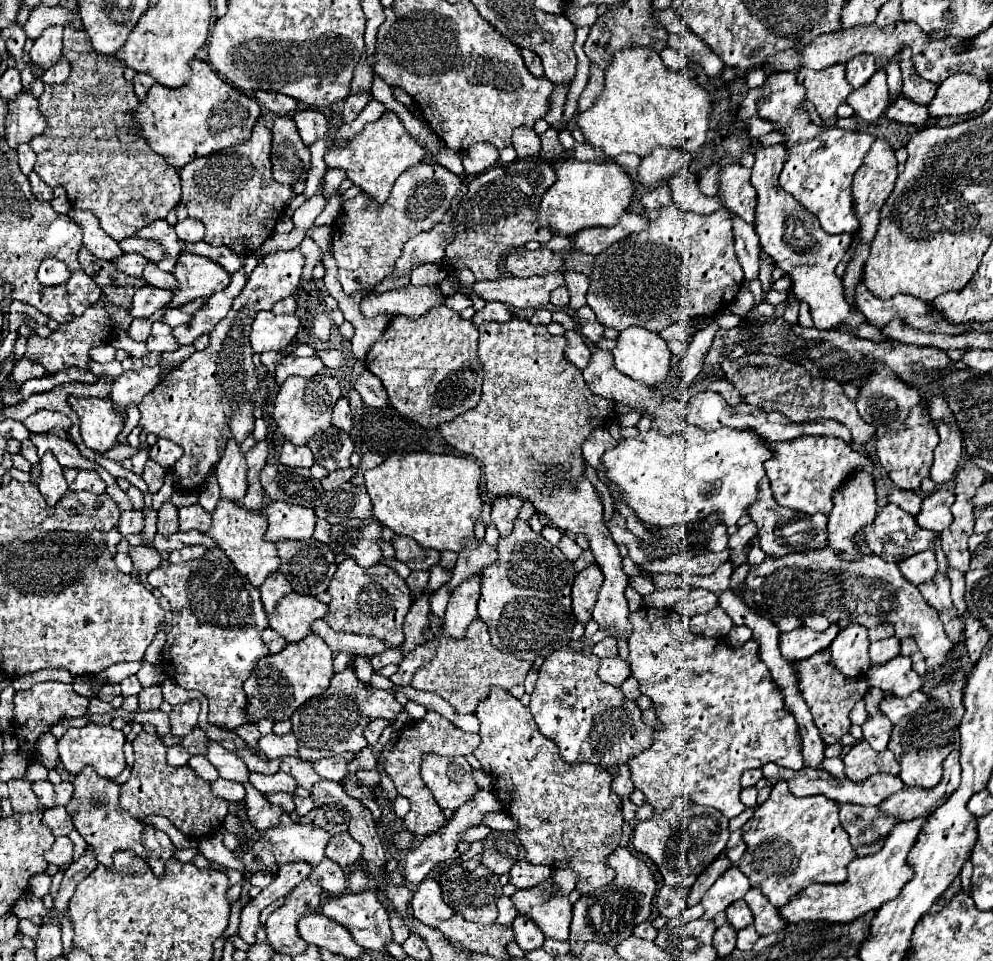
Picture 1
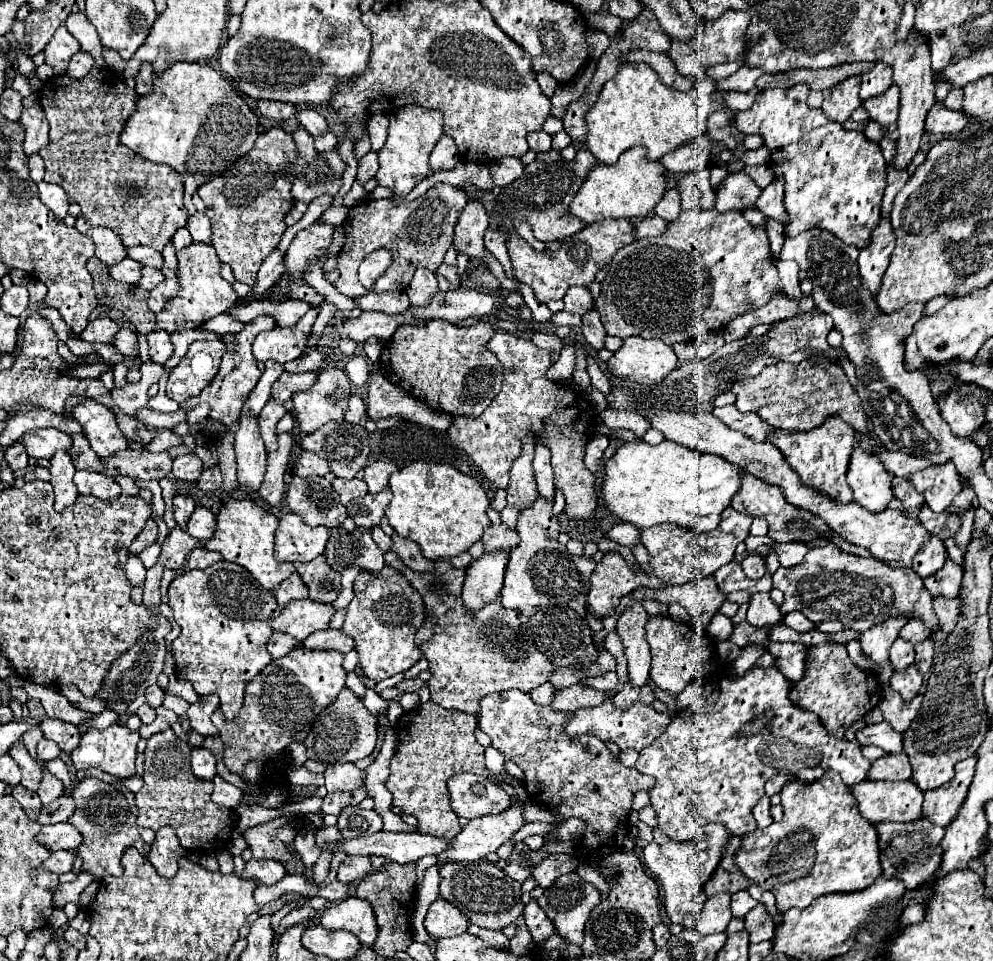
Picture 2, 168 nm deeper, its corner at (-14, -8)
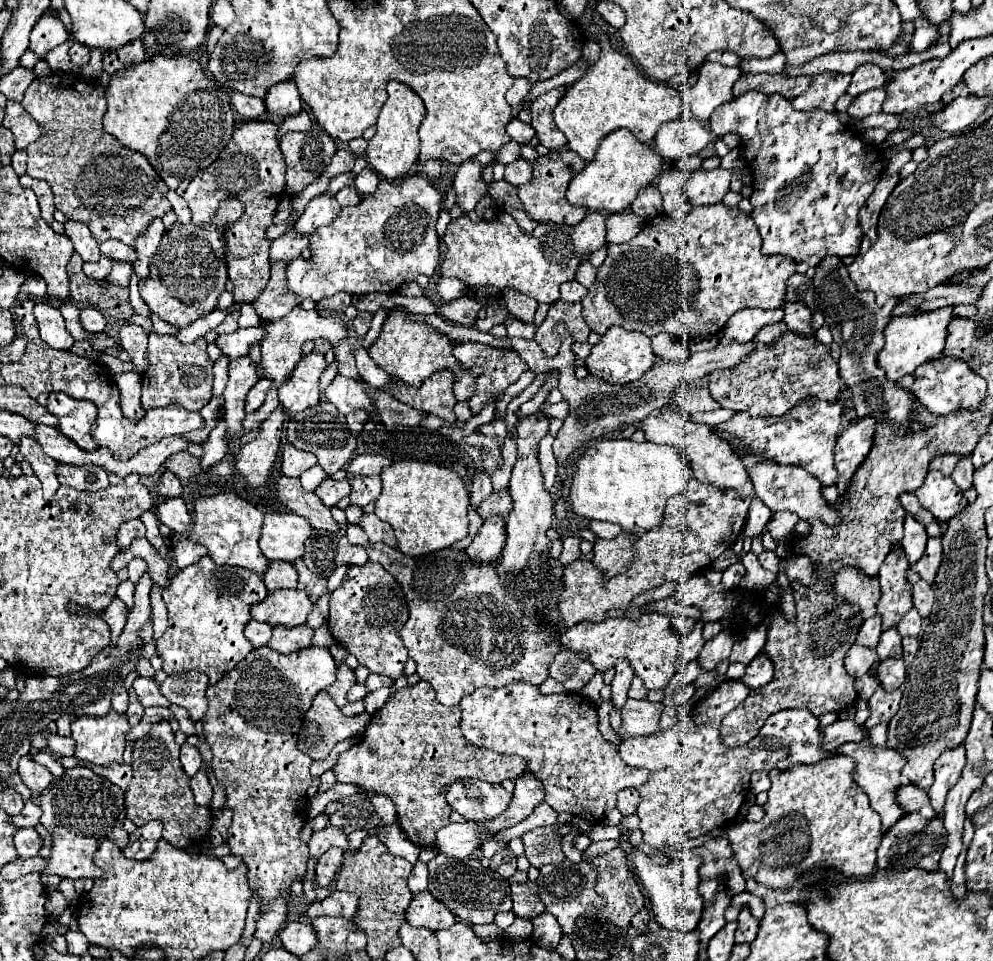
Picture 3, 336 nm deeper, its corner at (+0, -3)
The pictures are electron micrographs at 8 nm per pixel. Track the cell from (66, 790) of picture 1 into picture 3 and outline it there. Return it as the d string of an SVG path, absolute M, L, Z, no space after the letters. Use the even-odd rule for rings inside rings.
M27 800L23 812L17 814L17 816L13 816L11 820L13 820L13 826L25 828L25 826L37 826L39 824L39 816L41 816L41 808L37 808L35 802Z

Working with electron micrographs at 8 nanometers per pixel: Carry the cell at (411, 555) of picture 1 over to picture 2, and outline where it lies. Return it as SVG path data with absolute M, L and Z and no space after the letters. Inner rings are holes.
M393 535L393 547L391 547L399 559L413 571L431 571L435 567L435 561L423 557L419 545L411 539L403 539L399 535Z

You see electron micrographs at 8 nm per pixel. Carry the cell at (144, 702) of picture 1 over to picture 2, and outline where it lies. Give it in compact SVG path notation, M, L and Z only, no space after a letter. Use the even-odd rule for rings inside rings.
M157 707L157 717L155 717L155 721L149 723L149 725L143 725L143 727L139 729L139 733L141 733L143 739L145 739L145 737L149 739L151 735L155 735L155 733L159 733L159 731L169 729L175 721L177 721L177 715L175 715L171 709Z

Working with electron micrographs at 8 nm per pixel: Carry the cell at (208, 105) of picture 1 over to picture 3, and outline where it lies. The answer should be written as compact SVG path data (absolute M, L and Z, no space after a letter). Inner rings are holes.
M153 56L137 66L127 66L111 76L105 88L107 112L103 116L103 130L117 138L123 146L147 156L149 164L165 180L171 190L177 190L181 180L191 180L199 170L213 164L233 134L233 110L229 104L229 90L213 84L201 70L201 64L189 56Z

